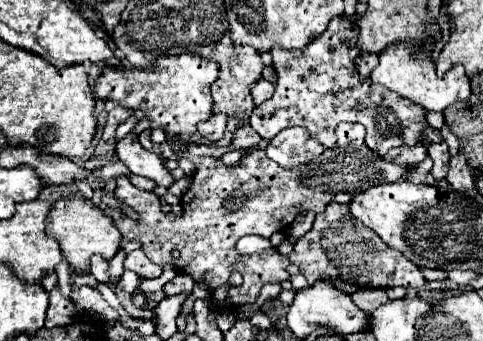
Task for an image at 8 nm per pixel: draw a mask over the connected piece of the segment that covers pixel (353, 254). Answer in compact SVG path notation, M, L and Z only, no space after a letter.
M336 202L328 204L326 210L316 216L312 230L306 232L302 238L298 238L288 258L292 264L300 268L300 272L308 280L308 286L312 286L318 280L326 280L330 284L350 282L360 288L386 290L386 288L404 286L404 288L418 290L426 282L416 264L412 264L402 252L384 244L376 236L376 232L362 226L360 220L356 220L350 214L350 208L346 204L336 204Z

